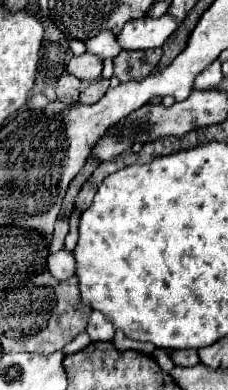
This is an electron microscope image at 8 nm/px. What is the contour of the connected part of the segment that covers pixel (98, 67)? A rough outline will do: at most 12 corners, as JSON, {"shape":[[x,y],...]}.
{"shape":[[95,54],[73,56],[67,72],[83,82],[101,78],[103,60]]}

